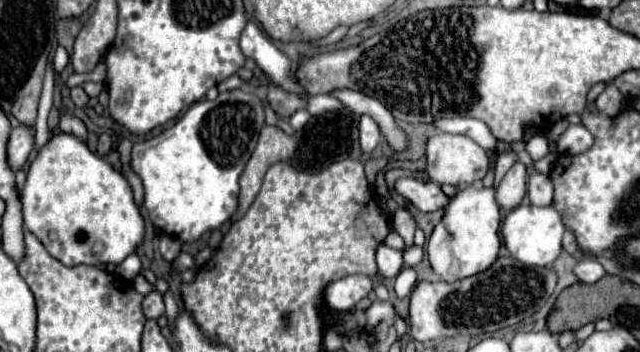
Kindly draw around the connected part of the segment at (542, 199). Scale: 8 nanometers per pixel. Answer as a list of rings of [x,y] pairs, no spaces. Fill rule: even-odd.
[[[513,142],[511,148],[517,152],[519,160],[525,160],[525,166],[529,170],[529,200],[533,206],[551,206],[553,202],[553,184],[549,180],[549,176],[539,174],[533,166],[531,156],[525,152],[523,142]]]

